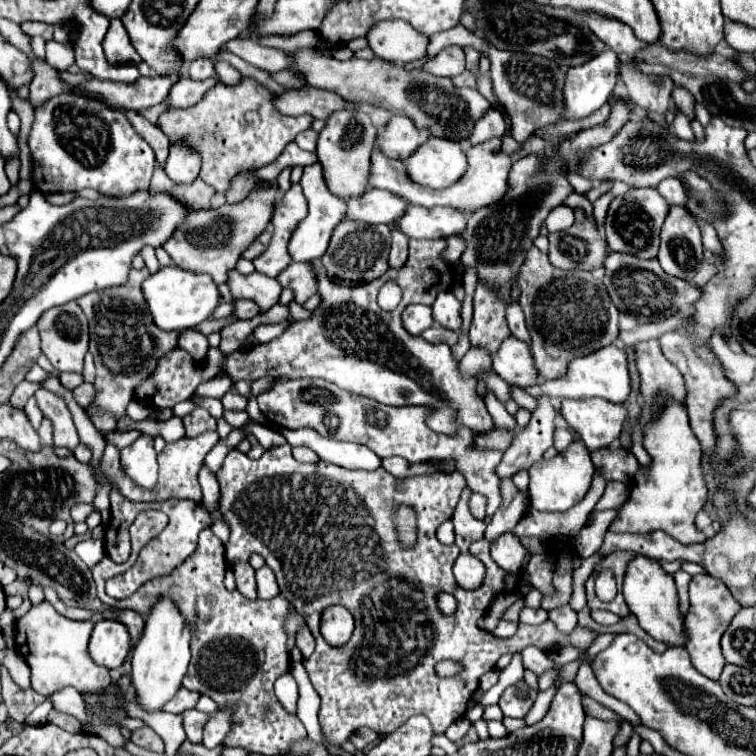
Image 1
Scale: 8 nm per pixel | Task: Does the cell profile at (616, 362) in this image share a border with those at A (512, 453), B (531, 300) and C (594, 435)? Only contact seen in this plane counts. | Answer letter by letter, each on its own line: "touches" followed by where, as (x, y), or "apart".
A: touches (549, 398)
B: touches (577, 357)
C: touches (588, 398)

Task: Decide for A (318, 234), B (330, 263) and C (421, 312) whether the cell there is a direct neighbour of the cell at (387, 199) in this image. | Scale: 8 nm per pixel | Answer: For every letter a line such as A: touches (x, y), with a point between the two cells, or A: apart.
A: touches (346, 209)
B: touches (367, 222)
C: apart

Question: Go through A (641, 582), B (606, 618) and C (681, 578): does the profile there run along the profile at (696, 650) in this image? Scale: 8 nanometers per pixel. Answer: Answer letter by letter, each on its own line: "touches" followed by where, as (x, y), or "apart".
A: touches (685, 629)
B: apart
C: touches (688, 592)

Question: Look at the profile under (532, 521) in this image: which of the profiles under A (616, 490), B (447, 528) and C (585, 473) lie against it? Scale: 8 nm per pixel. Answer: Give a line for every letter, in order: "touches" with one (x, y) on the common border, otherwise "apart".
A: touches (601, 496)
B: apart
C: touches (568, 508)

